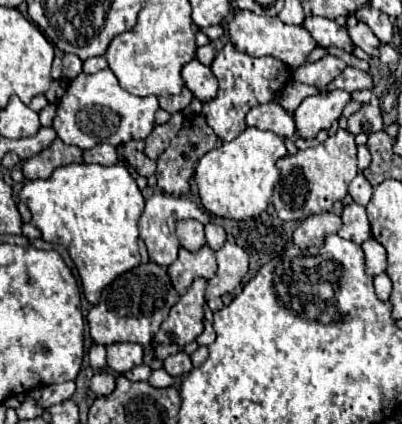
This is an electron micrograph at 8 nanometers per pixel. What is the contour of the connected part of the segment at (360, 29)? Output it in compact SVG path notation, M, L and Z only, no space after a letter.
M358 22L354 28L348 28L348 34L350 34L350 40L354 42L354 46L362 48L370 56L378 56L380 40L374 36L374 32L364 22Z

